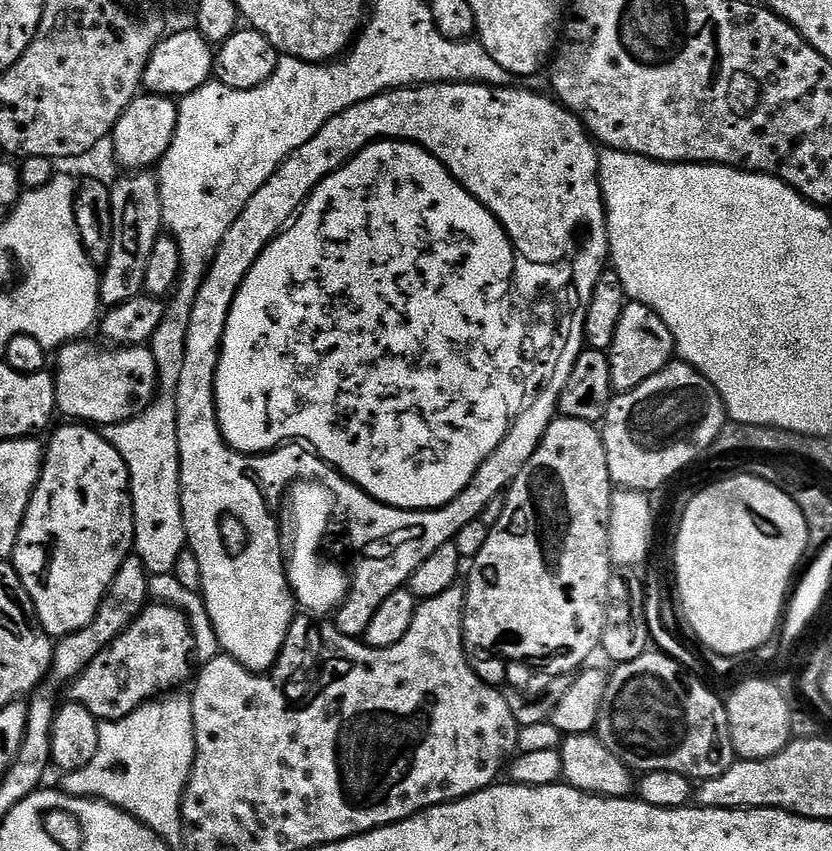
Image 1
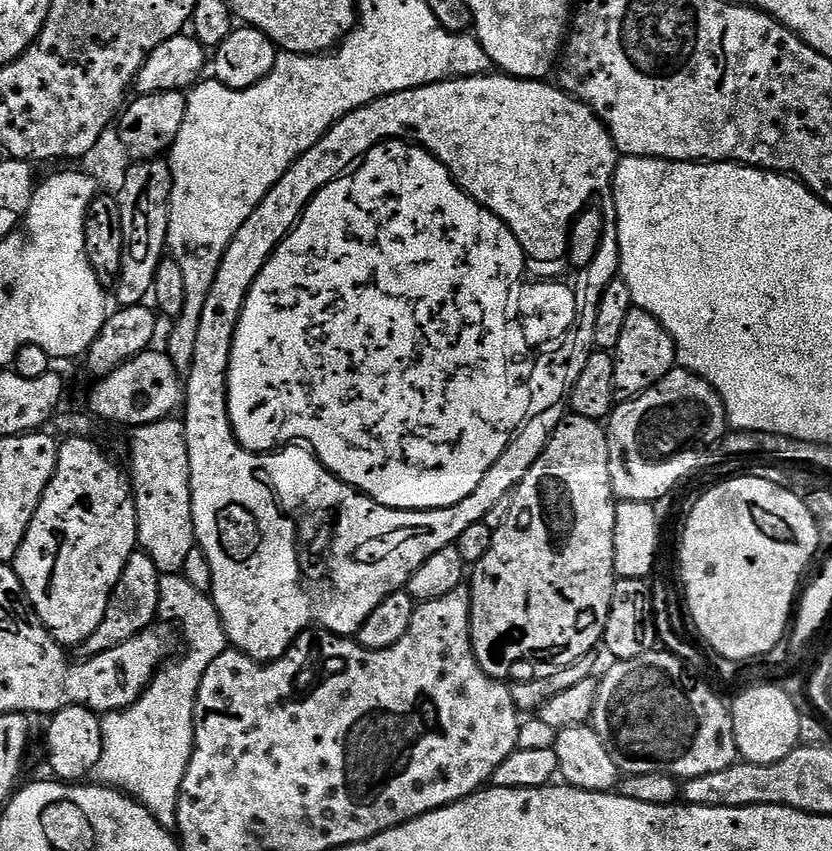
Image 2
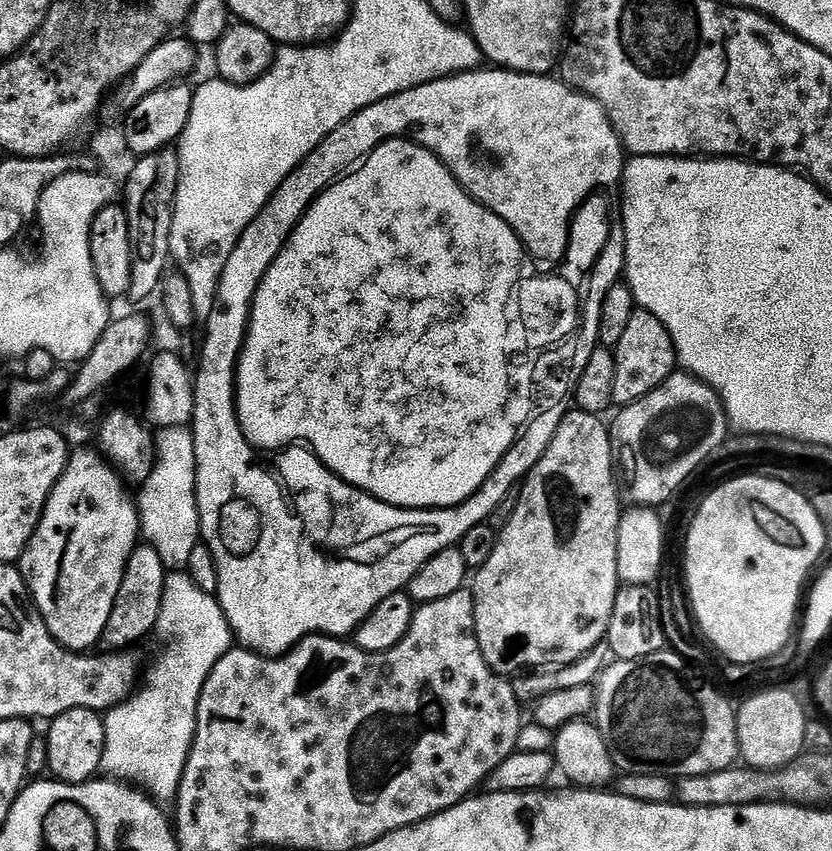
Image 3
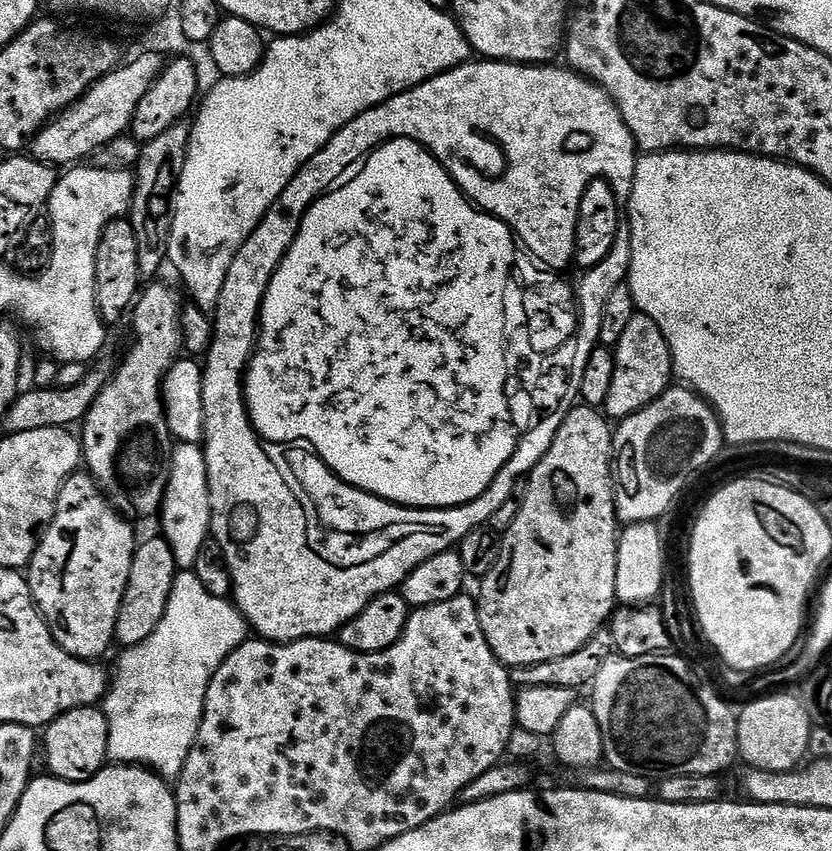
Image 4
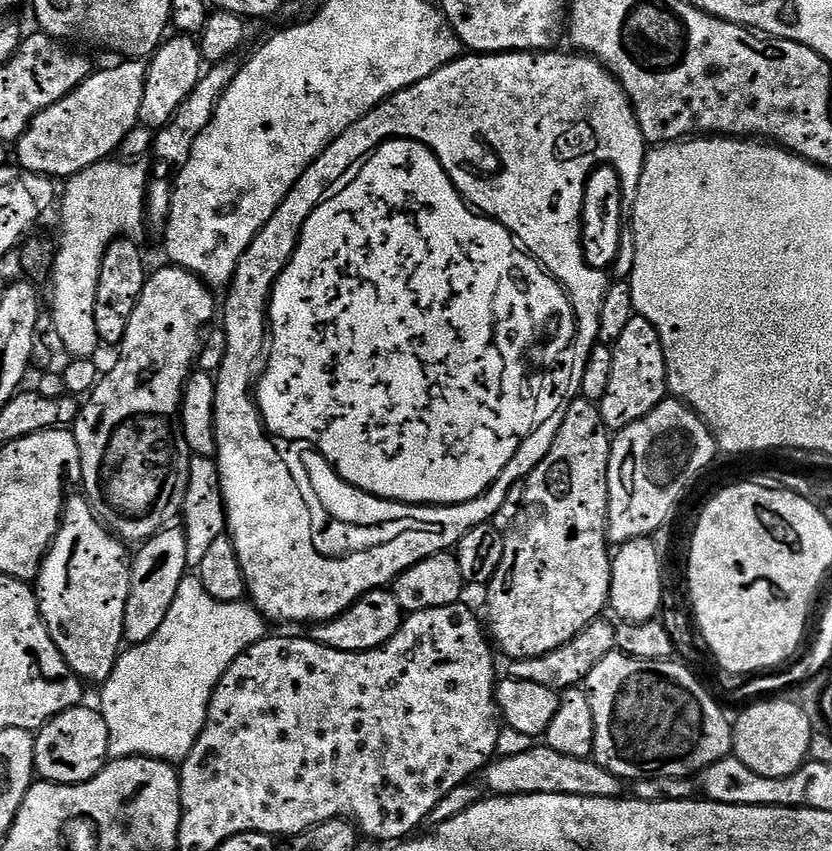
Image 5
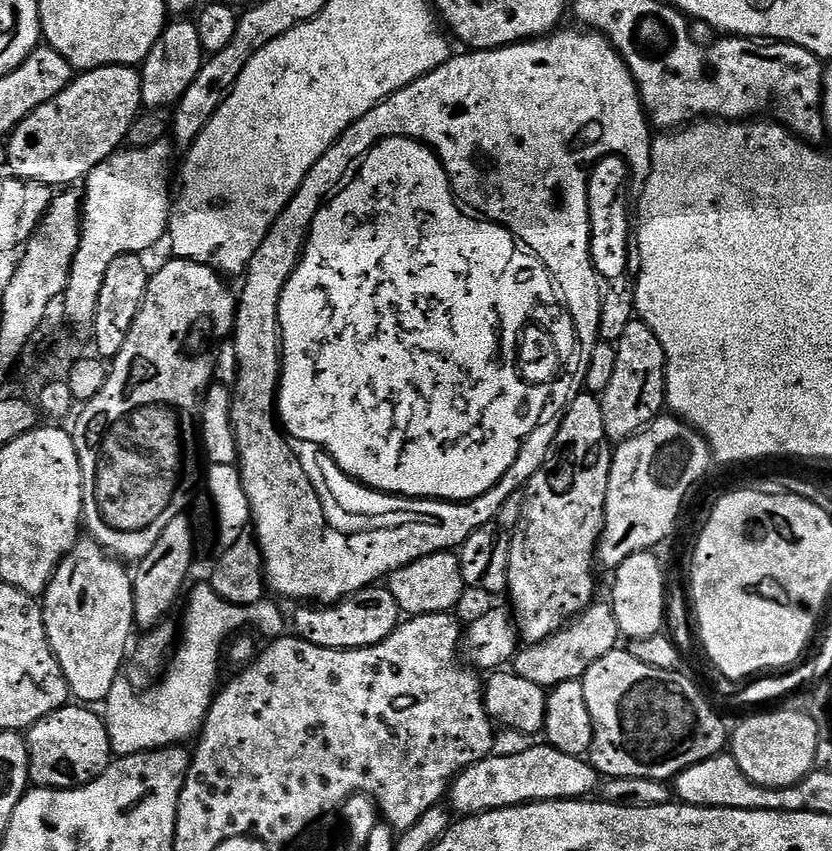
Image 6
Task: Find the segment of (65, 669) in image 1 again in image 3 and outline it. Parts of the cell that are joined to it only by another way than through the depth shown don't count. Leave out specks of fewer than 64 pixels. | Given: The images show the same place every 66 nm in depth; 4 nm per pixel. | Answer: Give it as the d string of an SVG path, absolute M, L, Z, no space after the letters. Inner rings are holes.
M141 543L130 554L130 562L126 562L126 574L122 578L122 587L118 590L118 598L114 598L114 610L110 610L110 622L106 622L106 630L102 641L108 650L124 650L131 644L139 642L143 636L153 635L158 614L162 610L162 586L166 569L162 558L158 558L158 550Z

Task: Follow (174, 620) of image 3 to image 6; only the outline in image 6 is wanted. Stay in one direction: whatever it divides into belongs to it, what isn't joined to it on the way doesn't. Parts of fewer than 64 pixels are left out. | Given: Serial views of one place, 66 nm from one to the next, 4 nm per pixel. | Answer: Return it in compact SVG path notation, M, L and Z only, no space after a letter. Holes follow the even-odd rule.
M208 582L190 592L183 605L184 632L182 628L174 655L163 673L164 681L149 692L139 692L127 678L121 678L114 682L114 686L110 686L110 694L102 701L102 719L108 728L110 746L117 757L180 746L188 742L184 740L191 741L199 733L212 709L212 701L216 699L220 655L223 652L225 655L230 638L244 630L239 628L256 624L255 635L265 636L268 642L285 635L284 612L275 604L275 599L265 598L244 608L240 604L226 602Z

